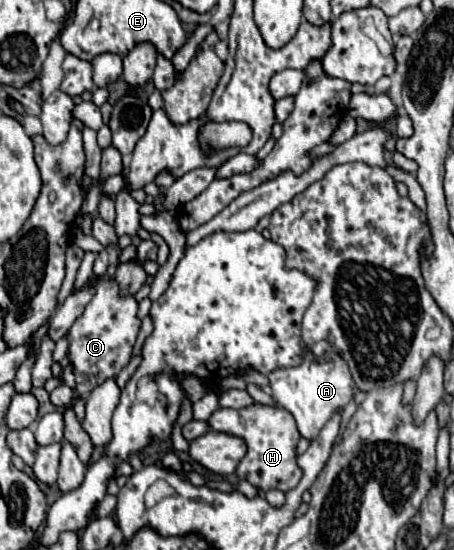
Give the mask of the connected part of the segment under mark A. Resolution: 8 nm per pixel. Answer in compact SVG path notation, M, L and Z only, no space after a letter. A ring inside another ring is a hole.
M308 352L304 362L298 368L278 368L268 374L268 380L272 386L272 398L276 400L276 404L286 408L294 416L300 436L308 440L316 440L322 426L334 414L342 412L354 394L350 372L346 370L346 362L342 362L338 354L334 354L332 360L328 358L316 360L312 352Z

